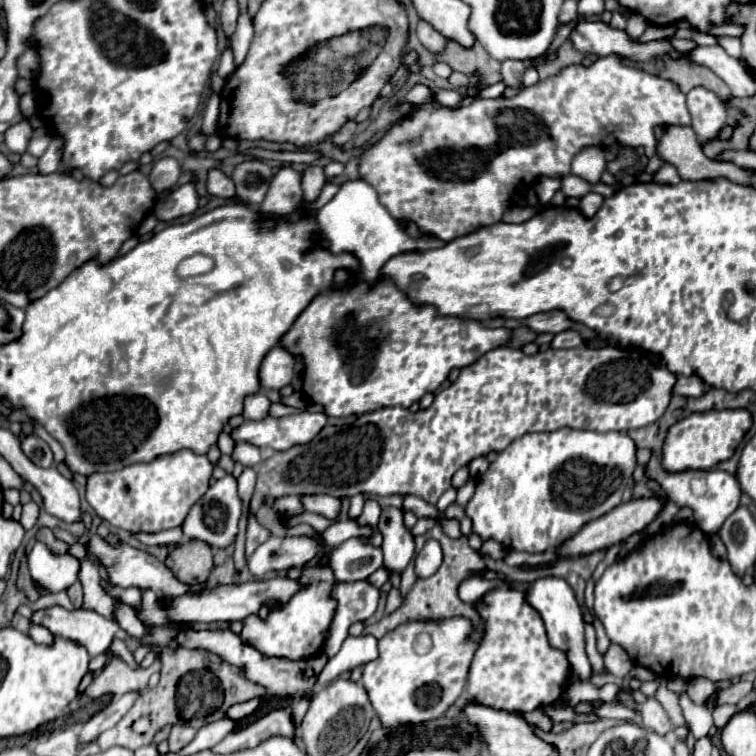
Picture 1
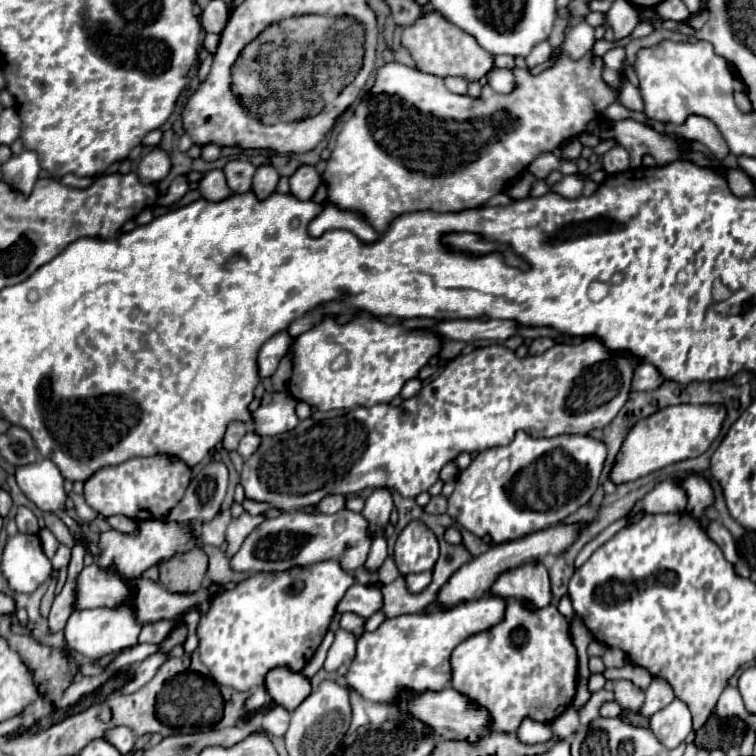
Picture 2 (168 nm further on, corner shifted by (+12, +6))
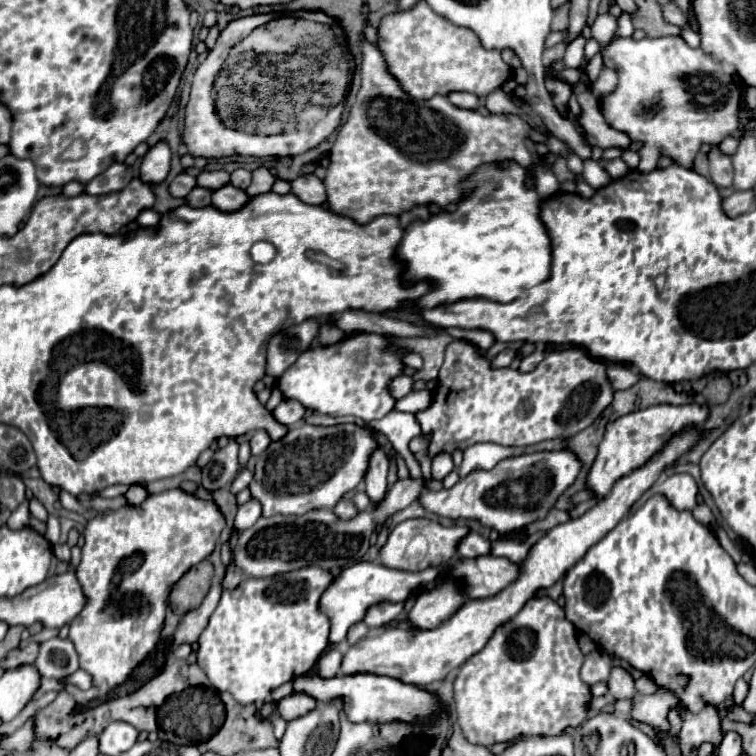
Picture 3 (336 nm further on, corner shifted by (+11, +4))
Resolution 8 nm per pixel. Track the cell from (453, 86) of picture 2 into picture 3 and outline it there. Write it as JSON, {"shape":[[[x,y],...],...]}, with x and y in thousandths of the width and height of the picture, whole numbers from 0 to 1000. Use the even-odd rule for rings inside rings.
{"shape":[[[594,123],[594,134],[610,144],[631,144],[631,126],[626,123]]]}

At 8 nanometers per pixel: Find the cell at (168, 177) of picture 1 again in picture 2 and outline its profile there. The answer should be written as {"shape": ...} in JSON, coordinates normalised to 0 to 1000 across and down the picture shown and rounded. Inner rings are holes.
{"shape":[[[204,197],[196,205],[190,205],[183,218],[183,234],[190,242],[209,242],[222,231],[222,226],[225,226],[225,208],[214,197]]]}

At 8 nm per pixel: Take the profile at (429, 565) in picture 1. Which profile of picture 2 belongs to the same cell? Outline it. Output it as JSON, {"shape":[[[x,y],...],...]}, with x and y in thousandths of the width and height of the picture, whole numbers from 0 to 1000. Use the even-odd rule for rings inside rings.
{"shape":[[[545,689],[529,705],[521,724],[521,742],[532,761],[569,755],[579,739],[577,708],[556,689]]]}

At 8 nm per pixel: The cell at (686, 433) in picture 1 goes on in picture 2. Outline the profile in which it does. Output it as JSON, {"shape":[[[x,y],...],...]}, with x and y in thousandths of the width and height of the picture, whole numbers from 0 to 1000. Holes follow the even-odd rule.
{"shape":[[[892,536],[868,544],[854,554],[847,554],[831,570],[807,634],[820,642],[825,636],[839,636],[862,623],[884,618],[889,612],[934,599],[944,581],[952,575],[958,552],[960,541],[955,536]]]}

